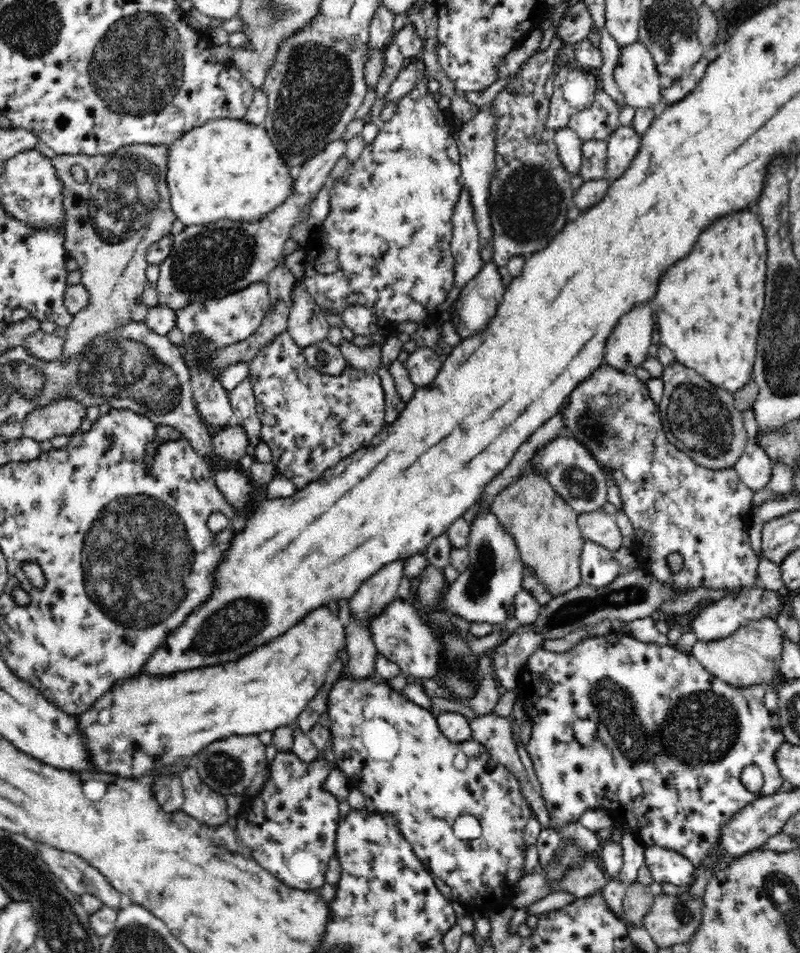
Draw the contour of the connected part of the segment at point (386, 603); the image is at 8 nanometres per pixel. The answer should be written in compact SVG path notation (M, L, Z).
M394 561L374 574L365 584L346 602L347 612L347 644L346 654L348 661L345 670L346 675L352 680L368 680L376 673L376 658L378 649L374 643L374 634L371 625L379 618L384 610L388 609L397 600L397 591L400 581L404 577L404 561Z

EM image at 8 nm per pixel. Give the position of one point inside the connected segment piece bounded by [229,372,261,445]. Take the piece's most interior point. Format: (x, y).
(243, 401)

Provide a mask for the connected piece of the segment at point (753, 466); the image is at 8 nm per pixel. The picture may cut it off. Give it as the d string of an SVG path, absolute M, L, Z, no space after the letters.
M749 441L744 452L734 463L733 469L750 489L764 489L770 481L773 464L767 454L755 442Z

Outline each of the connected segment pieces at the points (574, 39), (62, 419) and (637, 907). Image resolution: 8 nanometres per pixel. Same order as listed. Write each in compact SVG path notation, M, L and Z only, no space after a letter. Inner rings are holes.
M583 1L570 6L557 30L561 42L578 43L588 38L595 24Z
M60 398L26 418L22 424L24 436L39 443L54 436L72 436L78 432L86 412L87 408L75 400Z
M632 882L622 901L623 918L631 926L644 927L644 918L650 912L653 905L654 894L649 885L640 882Z

